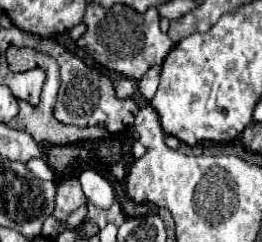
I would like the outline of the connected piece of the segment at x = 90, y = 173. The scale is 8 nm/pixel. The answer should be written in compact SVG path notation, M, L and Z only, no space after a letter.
M85 170L81 172L79 178L81 178L81 186L87 200L93 206L97 206L99 210L107 210L115 202L115 192L101 174L97 174L95 170Z

